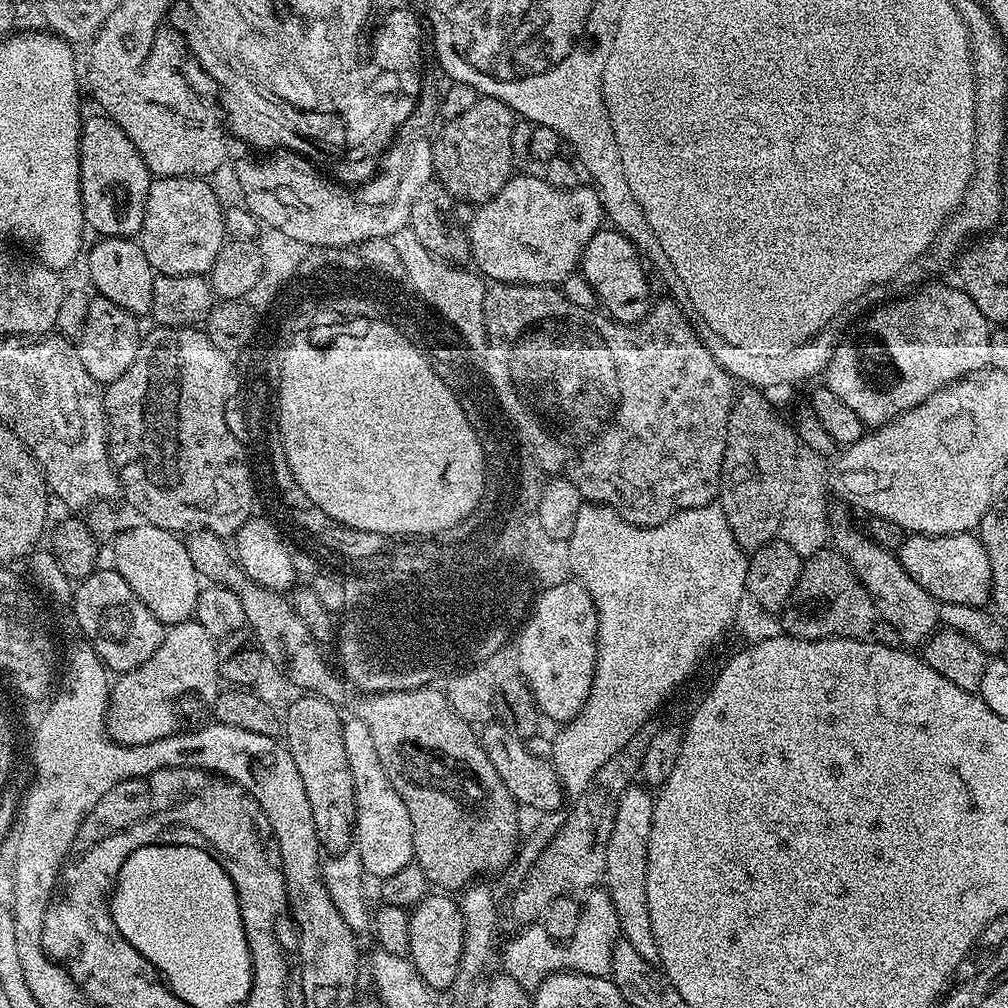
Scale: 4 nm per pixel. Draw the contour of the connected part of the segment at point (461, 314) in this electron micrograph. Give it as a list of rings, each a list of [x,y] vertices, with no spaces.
[[[411,226],[398,230],[390,238],[394,242],[394,250],[398,250],[398,259],[402,262],[403,279],[407,287],[411,291],[419,289],[428,300],[432,301],[432,304],[436,304],[436,307],[453,321],[455,328],[461,329],[468,340],[482,341],[486,336],[484,329],[486,287],[471,284],[468,280],[459,280],[460,276],[455,269],[457,267],[449,261],[440,259],[430,250],[426,250],[426,246],[418,242]]]

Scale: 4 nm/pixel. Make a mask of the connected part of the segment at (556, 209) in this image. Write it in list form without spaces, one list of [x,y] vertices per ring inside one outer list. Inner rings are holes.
[[[516,174],[506,182],[506,186],[502,186],[494,199],[477,207],[476,217],[467,229],[470,260],[480,267],[482,275],[489,276],[489,281],[498,284],[560,286],[567,276],[577,271],[590,238],[594,238],[594,234],[600,231],[604,219],[604,206],[600,203],[600,193],[595,187],[555,188],[547,184],[543,175]]]

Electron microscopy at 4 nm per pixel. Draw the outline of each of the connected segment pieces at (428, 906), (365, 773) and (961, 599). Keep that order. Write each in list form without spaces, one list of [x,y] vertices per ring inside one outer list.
[[[429,894],[410,912],[410,950],[408,956],[417,975],[429,990],[448,990],[462,958],[463,916],[459,903],[448,894]]]
[[[345,719],[344,741],[346,762],[350,762],[356,795],[354,849],[361,856],[365,873],[382,881],[397,870],[402,870],[402,866],[413,863],[414,834],[410,826],[410,813],[406,810],[406,802],[398,798],[398,790],[394,790],[390,778],[386,778],[382,762],[378,762],[378,750],[374,750],[374,741],[370,739],[368,727],[358,719]]]
[[[972,532],[958,534],[942,534],[941,536],[905,535],[902,546],[898,549],[900,565],[940,604],[961,604],[975,608],[987,605],[992,594],[992,575],[990,574],[990,558],[986,558],[986,546],[982,546],[979,535]]]

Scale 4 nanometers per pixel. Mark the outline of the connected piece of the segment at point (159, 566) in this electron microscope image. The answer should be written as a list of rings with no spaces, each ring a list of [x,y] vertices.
[[[140,522],[137,528],[125,527],[120,535],[111,541],[110,548],[113,560],[111,563],[116,572],[122,574],[122,578],[126,578],[130,590],[134,590],[134,594],[138,594],[142,602],[146,602],[150,614],[154,614],[154,618],[158,618],[161,624],[171,626],[193,619],[196,602],[200,597],[202,577],[194,570],[194,562],[190,562],[190,554],[186,554],[184,540],[177,533],[167,532],[165,528],[147,522]]]

